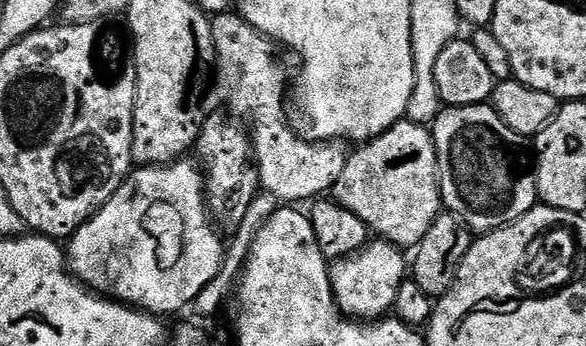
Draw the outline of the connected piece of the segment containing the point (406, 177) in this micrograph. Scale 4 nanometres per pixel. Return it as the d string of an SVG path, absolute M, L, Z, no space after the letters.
M404 120L390 126L381 136L377 136L371 139L370 142L362 143L358 148L352 149L347 155L345 168L341 168L341 176L337 176L333 198L334 201L341 204L341 208L349 208L349 212L353 212L353 216L361 216L361 220L365 220L368 231L372 235L378 236L382 241L392 242L394 246L400 248L414 248L418 246L421 240L425 240L425 232L429 232L429 228L433 228L433 220L439 218L441 207L443 206L443 198L439 195L439 161L437 160L435 141L433 140L430 129L416 122Z

